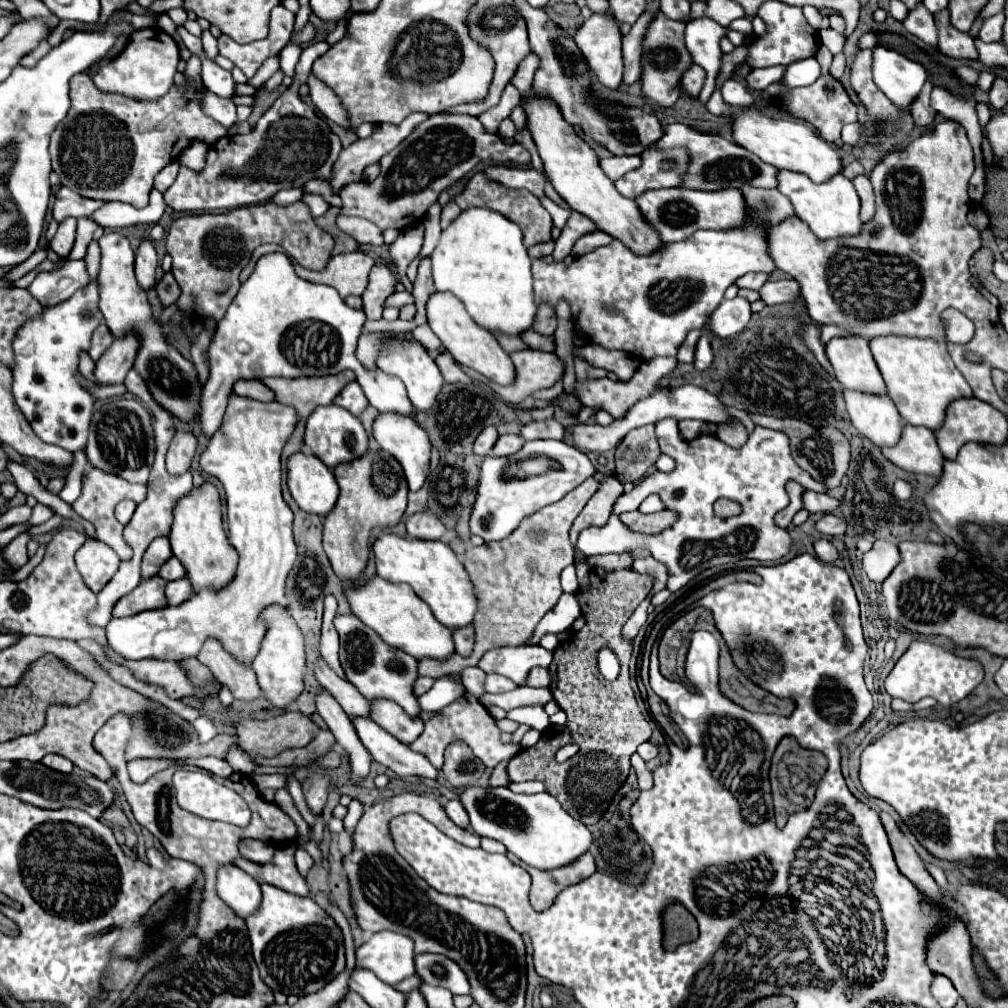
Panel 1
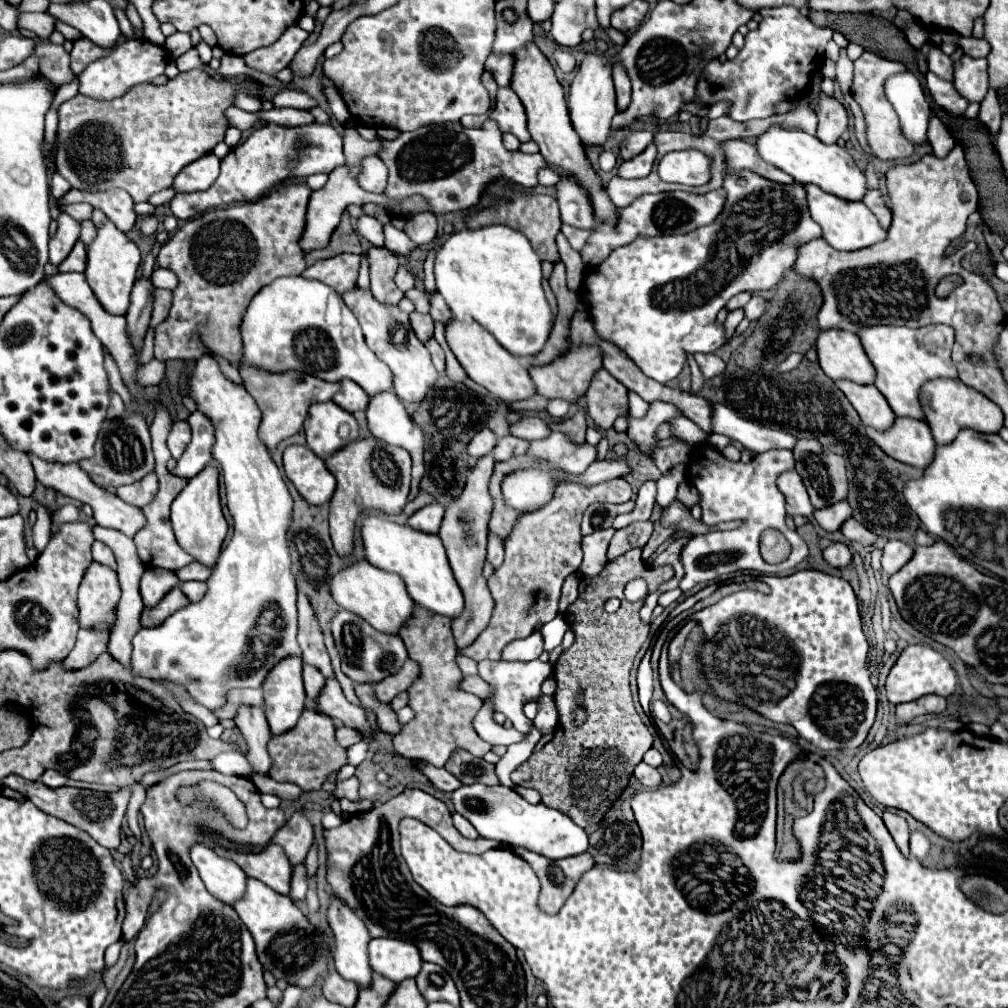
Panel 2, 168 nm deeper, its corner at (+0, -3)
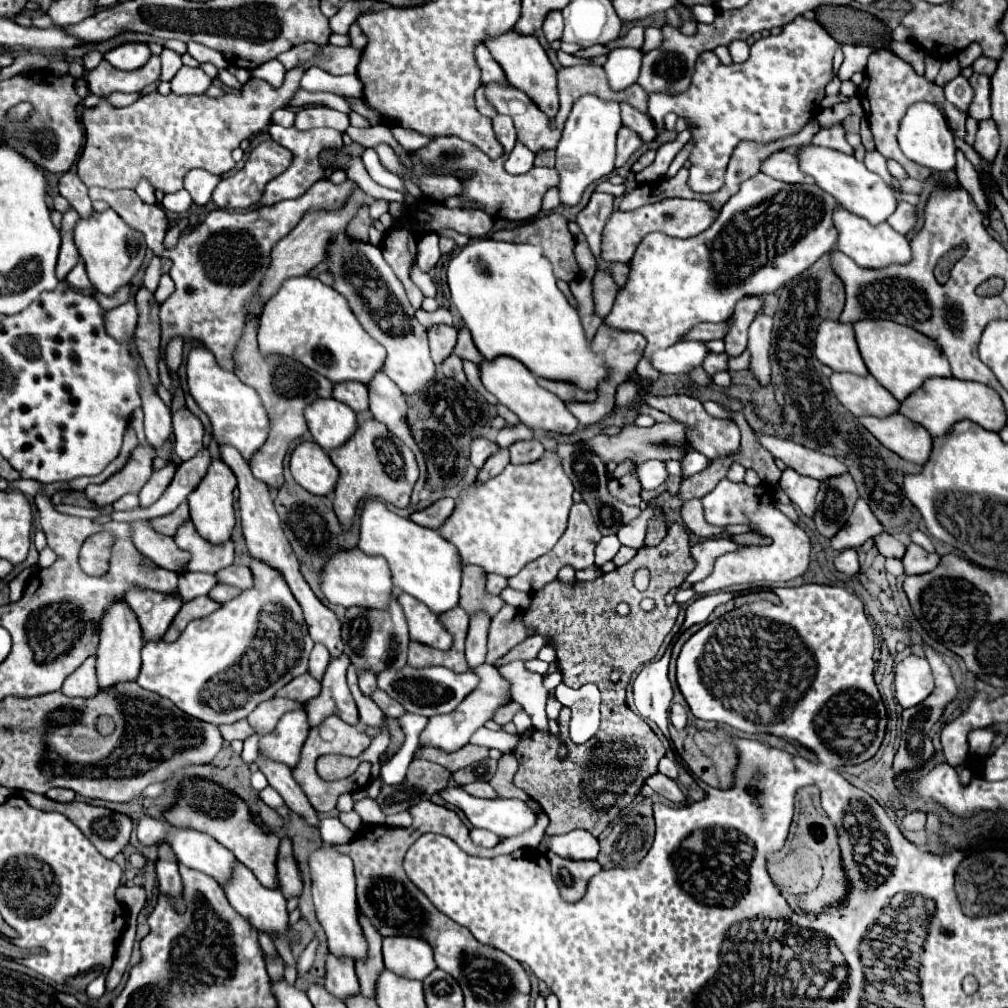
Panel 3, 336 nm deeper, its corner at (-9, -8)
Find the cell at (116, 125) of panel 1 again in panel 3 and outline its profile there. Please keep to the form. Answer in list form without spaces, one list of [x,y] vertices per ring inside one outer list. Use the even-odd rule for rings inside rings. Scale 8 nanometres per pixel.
[[[292,69],[286,73],[286,81],[280,89],[274,89],[262,79],[252,79],[244,85],[240,93],[224,93],[222,97],[206,97],[206,95],[160,95],[148,93],[140,97],[136,103],[114,109],[104,99],[96,109],[86,109],[82,113],[82,123],[86,129],[86,145],[76,163],[78,175],[86,187],[106,187],[106,189],[136,189],[142,177],[150,179],[154,189],[164,193],[176,193],[182,189],[182,179],[190,169],[204,169],[212,175],[228,173],[236,163],[232,159],[232,151],[250,135],[268,127],[274,109],[286,107],[292,99],[294,91],[300,89],[298,81],[304,75],[304,69]]]

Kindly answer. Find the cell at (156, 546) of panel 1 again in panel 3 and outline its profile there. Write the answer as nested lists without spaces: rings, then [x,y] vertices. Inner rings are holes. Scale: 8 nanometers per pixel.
[[[136,589],[128,591],[128,605],[142,627],[144,643],[148,643],[148,641],[160,641],[164,637],[168,625],[182,607],[182,601],[162,593]]]

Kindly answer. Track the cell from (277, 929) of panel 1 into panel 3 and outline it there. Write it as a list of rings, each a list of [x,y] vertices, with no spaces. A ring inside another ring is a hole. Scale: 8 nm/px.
[[[240,863],[234,865],[232,869],[232,877],[222,885],[224,895],[228,899],[228,903],[256,929],[266,931],[266,933],[282,933],[288,935],[290,927],[288,927],[288,911],[286,911],[286,899],[280,895],[280,891],[270,891],[264,889],[260,885],[260,881],[256,881],[256,877],[252,877],[252,871]]]

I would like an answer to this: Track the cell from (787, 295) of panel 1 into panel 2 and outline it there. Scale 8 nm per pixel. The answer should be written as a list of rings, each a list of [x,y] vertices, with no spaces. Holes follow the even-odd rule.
[[[753,296],[749,302],[747,302],[747,306],[745,306],[745,316],[749,318],[749,320],[757,320],[763,312],[765,312],[765,306],[767,306],[767,300],[763,298],[763,296]]]

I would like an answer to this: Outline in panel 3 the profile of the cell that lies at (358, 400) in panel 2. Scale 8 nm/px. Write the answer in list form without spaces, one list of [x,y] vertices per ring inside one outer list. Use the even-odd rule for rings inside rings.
[[[344,381],[344,383],[334,383],[332,397],[350,405],[356,413],[368,409],[368,389],[364,383],[358,381]]]

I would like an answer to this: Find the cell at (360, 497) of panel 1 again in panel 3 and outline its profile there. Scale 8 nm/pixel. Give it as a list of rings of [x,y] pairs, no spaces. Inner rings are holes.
[[[376,419],[358,423],[356,433],[344,445],[340,445],[340,449],[332,449],[328,455],[340,471],[334,489],[334,511],[342,525],[352,523],[358,501],[368,495],[388,501],[396,507],[408,507],[412,487],[418,479],[418,465],[414,453],[396,435],[392,435],[384,423]],[[386,463],[390,463],[390,475],[386,473]]]

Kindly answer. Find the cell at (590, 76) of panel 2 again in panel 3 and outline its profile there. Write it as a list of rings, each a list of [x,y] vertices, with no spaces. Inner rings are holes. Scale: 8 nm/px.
[[[594,95],[580,97],[566,121],[562,139],[556,147],[556,171],[560,175],[558,193],[560,203],[566,207],[576,207],[582,199],[582,193],[588,185],[602,179],[614,171],[616,155],[616,133],[622,127],[620,123],[620,105],[614,101],[602,101]]]

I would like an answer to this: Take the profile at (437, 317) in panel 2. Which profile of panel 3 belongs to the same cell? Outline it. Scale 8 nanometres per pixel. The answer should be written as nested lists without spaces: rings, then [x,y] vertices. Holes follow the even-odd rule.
[[[460,329],[460,333],[458,333],[458,343],[456,343],[454,353],[456,353],[460,359],[472,361],[472,363],[476,363],[476,365],[480,365],[480,363],[482,363],[480,351],[478,351],[478,349],[476,349],[476,345],[472,343],[472,337],[470,337],[468,329]]]

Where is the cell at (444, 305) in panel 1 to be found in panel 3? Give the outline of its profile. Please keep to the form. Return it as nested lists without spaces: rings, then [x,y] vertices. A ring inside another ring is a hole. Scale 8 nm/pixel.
[[[496,357],[494,361],[482,361],[482,383],[484,387],[498,399],[498,403],[506,405],[512,413],[518,415],[518,419],[528,425],[534,433],[546,431],[546,433],[562,433],[570,435],[578,429],[576,417],[566,409],[566,405],[550,391],[542,389],[536,383],[536,377],[516,359],[512,357]]]

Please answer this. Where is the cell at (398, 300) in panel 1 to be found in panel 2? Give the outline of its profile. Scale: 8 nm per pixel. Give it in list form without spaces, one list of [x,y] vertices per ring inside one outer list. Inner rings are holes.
[[[409,290],[409,292],[405,292],[405,296],[415,304],[415,310],[417,312],[421,312],[421,314],[425,314],[425,312],[429,312],[429,300],[427,300],[427,296],[421,292],[421,290]]]

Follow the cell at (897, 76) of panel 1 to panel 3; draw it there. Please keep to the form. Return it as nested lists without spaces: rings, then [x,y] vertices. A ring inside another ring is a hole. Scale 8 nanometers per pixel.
[[[914,103],[906,115],[900,121],[898,129],[898,145],[902,153],[916,161],[922,167],[928,167],[932,171],[954,171],[956,167],[956,145],[954,145],[954,135],[950,133],[944,115],[940,109],[932,103]]]

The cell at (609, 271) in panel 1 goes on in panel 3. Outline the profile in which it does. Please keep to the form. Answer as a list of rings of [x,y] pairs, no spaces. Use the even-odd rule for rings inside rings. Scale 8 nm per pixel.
[[[764,173],[744,181],[740,191],[728,199],[716,221],[700,235],[692,239],[676,239],[664,233],[648,233],[638,245],[634,259],[630,261],[630,277],[626,287],[620,289],[610,315],[604,319],[608,325],[622,331],[636,331],[646,337],[648,345],[644,357],[638,363],[638,375],[656,381],[660,373],[652,369],[648,355],[666,349],[680,341],[680,337],[696,323],[728,321],[734,313],[738,299],[748,295],[768,295],[780,289],[786,281],[800,275],[804,269],[814,265],[824,253],[828,253],[838,233],[832,221],[832,213],[838,201],[824,193],[818,185],[790,185],[776,181]]]

